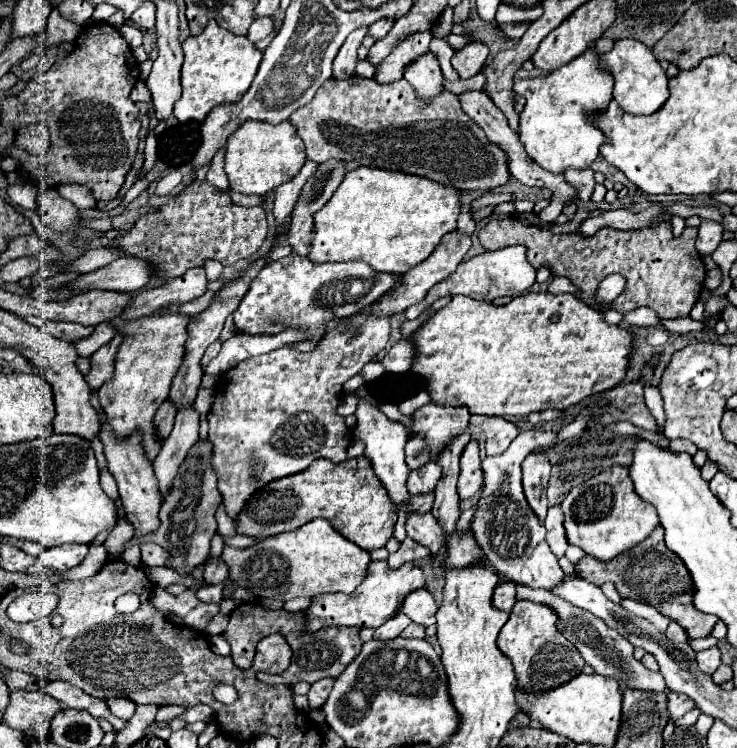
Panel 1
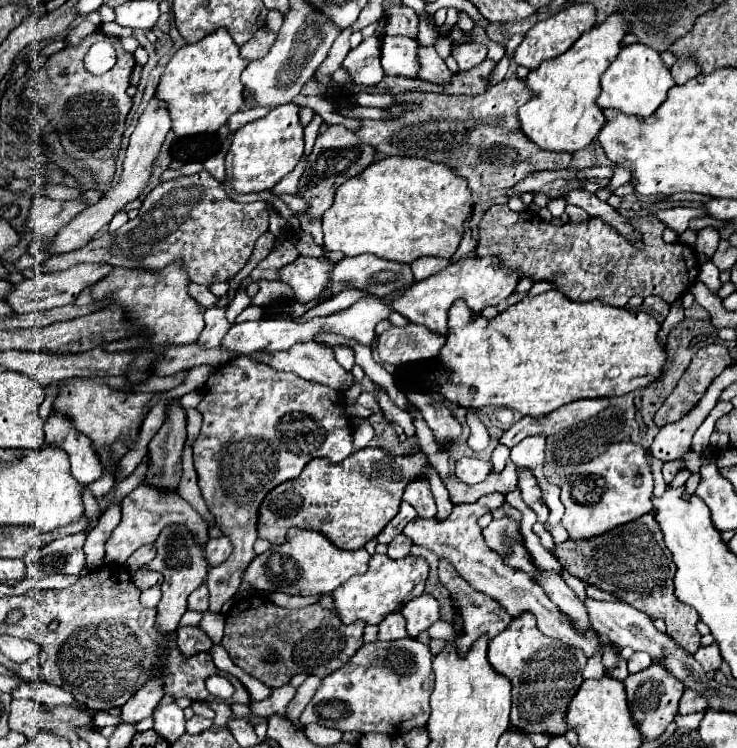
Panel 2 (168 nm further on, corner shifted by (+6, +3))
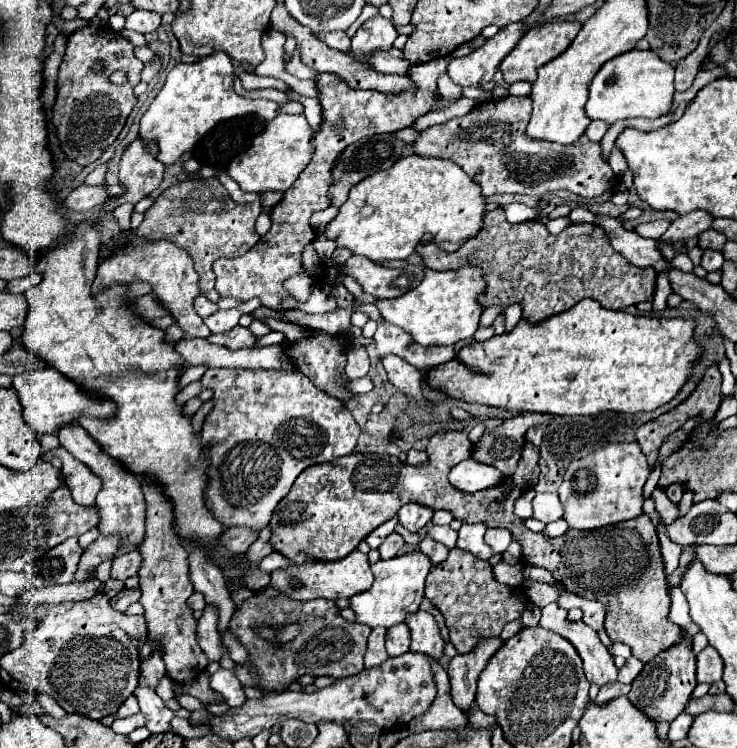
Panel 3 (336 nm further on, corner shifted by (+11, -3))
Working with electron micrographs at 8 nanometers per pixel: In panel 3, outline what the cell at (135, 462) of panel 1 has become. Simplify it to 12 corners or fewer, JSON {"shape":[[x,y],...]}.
{"shape":[[51,367],[11,387],[35,435],[79,415],[113,417],[113,403],[81,391]]}

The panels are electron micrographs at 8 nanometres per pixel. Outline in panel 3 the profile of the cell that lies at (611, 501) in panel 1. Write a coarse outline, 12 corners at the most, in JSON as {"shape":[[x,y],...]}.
{"shape":[[637,443],[573,461],[563,519],[589,531],[639,517],[649,463]]}

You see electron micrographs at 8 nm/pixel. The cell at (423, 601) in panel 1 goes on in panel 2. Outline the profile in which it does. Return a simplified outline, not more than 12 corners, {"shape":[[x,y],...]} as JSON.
{"shape":[[422,593],[402,607],[408,635],[440,619],[438,601]]}

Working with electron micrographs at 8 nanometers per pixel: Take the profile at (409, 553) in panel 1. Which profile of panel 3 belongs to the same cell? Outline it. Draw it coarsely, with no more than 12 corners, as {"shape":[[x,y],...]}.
{"shape":[[391,533],[379,547],[381,559],[391,559],[403,547],[403,537]]}

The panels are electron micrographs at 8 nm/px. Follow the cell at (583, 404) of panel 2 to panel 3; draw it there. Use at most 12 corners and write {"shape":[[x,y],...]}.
{"shape":[[529,411],[479,437],[471,457],[511,475],[527,429],[551,423]]}

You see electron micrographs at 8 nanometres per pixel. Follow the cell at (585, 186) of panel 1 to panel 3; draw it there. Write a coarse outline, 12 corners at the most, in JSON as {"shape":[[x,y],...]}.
{"shape":[[529,97],[491,99],[425,129],[415,153],[457,163],[497,193],[621,183],[601,143],[525,133]]}

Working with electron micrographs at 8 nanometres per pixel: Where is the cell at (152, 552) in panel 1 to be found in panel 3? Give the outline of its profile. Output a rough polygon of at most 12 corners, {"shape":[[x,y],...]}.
{"shape":[[139,551],[113,561],[109,577],[125,581],[141,567]]}

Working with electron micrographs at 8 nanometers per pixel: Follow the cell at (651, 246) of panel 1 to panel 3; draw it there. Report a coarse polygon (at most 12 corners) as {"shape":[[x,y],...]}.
{"shape":[[501,207],[435,271],[481,267],[483,309],[521,303],[531,325],[585,297],[617,311],[653,301],[601,227],[553,235]]}

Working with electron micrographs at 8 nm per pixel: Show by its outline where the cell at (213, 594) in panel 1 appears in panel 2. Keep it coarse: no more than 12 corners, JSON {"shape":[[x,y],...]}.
{"shape":[[206,583],[188,595],[188,609],[208,609],[208,587]]}

